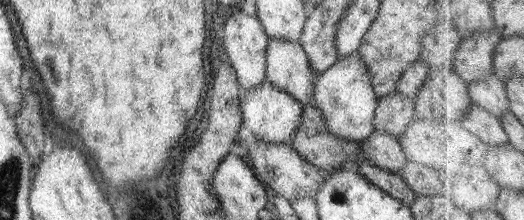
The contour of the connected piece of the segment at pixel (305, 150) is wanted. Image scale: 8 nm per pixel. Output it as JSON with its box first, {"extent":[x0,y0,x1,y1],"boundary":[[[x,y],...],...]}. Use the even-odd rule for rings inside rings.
{"extent":[292,105,361,173],"boundary":[[[305,105],[301,113],[301,125],[296,134],[293,135],[292,147],[297,150],[299,156],[302,156],[311,164],[319,167],[324,173],[330,173],[341,169],[357,169],[357,160],[359,160],[359,149],[361,141],[345,140],[337,138],[326,130],[325,122],[321,110],[317,110],[313,105]]]}

